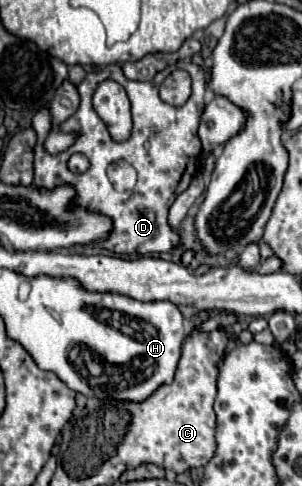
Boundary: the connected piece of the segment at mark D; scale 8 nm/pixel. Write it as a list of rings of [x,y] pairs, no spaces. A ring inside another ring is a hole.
[[[182,60],[176,66],[168,66],[166,70],[158,72],[154,80],[148,82],[138,82],[138,80],[128,80],[122,72],[120,64],[108,64],[102,70],[90,68],[86,72],[86,78],[76,86],[80,92],[80,106],[78,110],[60,124],[60,130],[64,132],[78,132],[78,140],[74,146],[64,150],[58,156],[48,154],[42,148],[44,138],[52,130],[52,116],[50,110],[38,110],[32,118],[32,128],[38,134],[38,142],[34,148],[34,184],[44,186],[48,190],[54,190],[58,186],[72,186],[76,190],[76,196],[72,200],[72,206],[80,206],[88,212],[104,214],[112,220],[112,230],[110,234],[94,242],[94,246],[104,248],[114,252],[116,256],[122,254],[162,254],[162,252],[172,252],[182,244],[180,234],[168,224],[168,210],[176,200],[176,188],[188,168],[190,162],[198,162],[202,156],[202,142],[198,138],[198,126],[200,126],[200,116],[204,110],[204,92],[206,92],[206,72],[194,64],[192,60]],[[180,64],[184,64],[184,70],[190,72],[192,76],[192,96],[182,108],[174,108],[166,102],[160,100],[158,96],[158,86],[164,82],[164,78],[174,72]],[[104,80],[116,80],[120,86],[124,86],[130,104],[132,104],[132,136],[124,142],[114,142],[102,122],[102,118],[96,114],[92,106],[92,94],[96,86]],[[150,138],[150,148],[146,148],[146,140]],[[72,152],[82,152],[90,160],[90,168],[84,174],[74,174],[68,170],[68,158]],[[116,160],[126,160],[132,164],[138,172],[138,182],[132,190],[118,192],[114,190],[112,182],[106,176],[106,168],[116,162]]]

